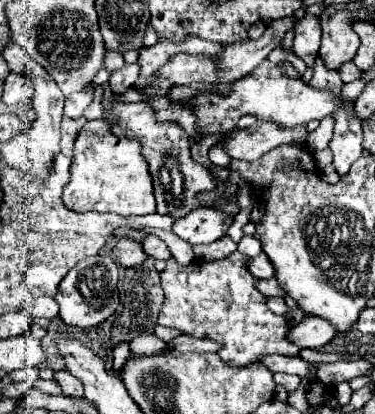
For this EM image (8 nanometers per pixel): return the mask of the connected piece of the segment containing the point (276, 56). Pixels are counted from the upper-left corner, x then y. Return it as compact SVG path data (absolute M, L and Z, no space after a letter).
M282 45L275 48L267 57L267 59L275 64L287 62L298 69L299 78L303 76L305 69L307 68L305 62L297 57L291 50L285 50Z

